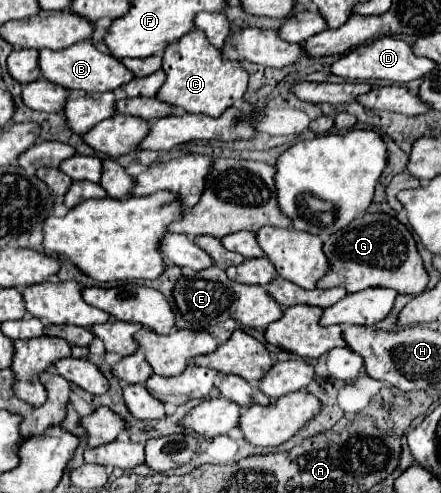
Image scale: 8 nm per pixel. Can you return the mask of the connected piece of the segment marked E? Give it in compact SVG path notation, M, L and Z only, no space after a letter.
M218 266L204 268L200 272L184 272L172 290L172 298L178 312L188 324L186 328L190 330L210 330L210 326L228 318L240 322L242 326L264 330L270 322L276 322L282 316L282 308L272 300L272 296L268 296L264 286L248 286L234 282Z

